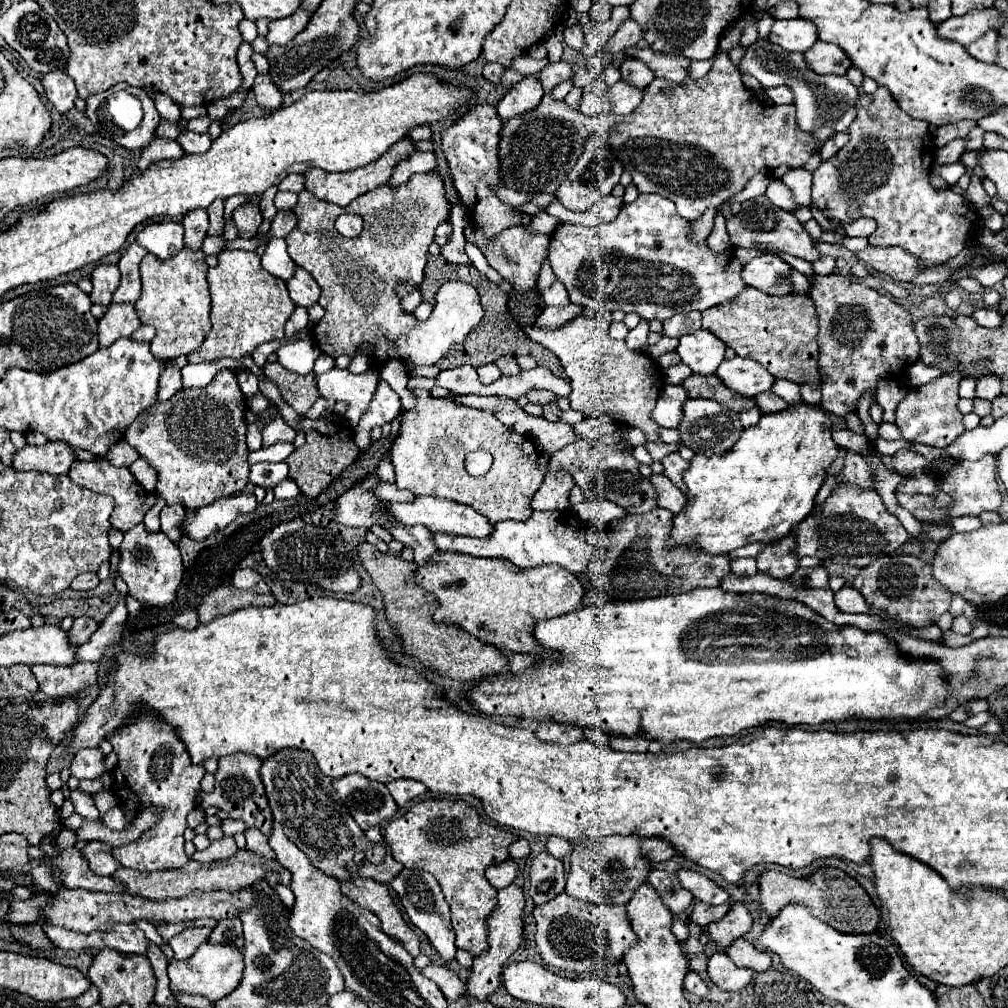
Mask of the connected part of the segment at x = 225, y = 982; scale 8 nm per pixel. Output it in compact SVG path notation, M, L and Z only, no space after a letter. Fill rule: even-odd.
M205 942L203 946L199 946L199 950L187 958L187 960L173 960L169 964L169 988L173 992L173 996L177 994L199 994L205 996L213 1002L217 1002L219 998L225 998L227 994L231 994L237 984L241 982L243 976L243 954L235 948L235 946L213 946L209 942Z

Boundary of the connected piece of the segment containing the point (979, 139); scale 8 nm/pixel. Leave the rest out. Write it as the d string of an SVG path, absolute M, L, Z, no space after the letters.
M975 126L969 136L965 138L965 150L979 150L983 146L983 130L979 126Z

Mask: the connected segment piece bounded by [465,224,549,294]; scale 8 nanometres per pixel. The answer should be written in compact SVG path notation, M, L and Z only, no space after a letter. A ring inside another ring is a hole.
M519 224L513 226L509 230L505 230L493 244L483 238L483 232L475 226L467 226L465 228L465 238L471 240L473 244L477 244L481 248L481 252L485 254L487 262L501 274L501 278L511 284L511 288L519 294L525 292L533 292L537 288L539 282L539 270L541 264L547 260L547 248L549 248L549 234L533 234L529 224Z

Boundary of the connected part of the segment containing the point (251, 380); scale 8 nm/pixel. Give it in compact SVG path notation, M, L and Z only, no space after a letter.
M239 374L237 380L239 380L239 388L241 388L241 392L243 392L243 396L245 396L247 400L249 400L251 396L255 396L255 394L261 392L255 374Z

